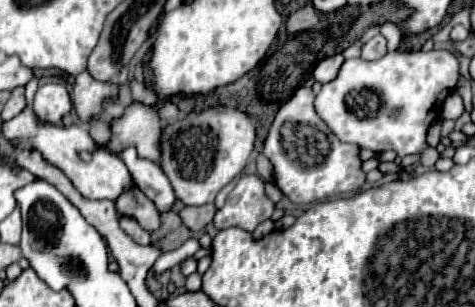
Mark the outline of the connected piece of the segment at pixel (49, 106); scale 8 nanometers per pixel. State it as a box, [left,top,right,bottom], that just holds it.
[34,84,72,124]

